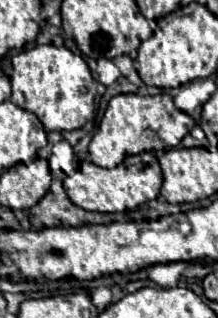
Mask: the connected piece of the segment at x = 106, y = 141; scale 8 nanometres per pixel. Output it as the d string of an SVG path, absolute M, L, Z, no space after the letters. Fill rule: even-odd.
M134 93L116 95L110 99L106 113L100 121L100 127L92 137L90 143L92 163L110 169L122 163L124 155L138 155L144 151L160 151L160 149L176 147L186 137L186 133L190 133L194 125L196 125L194 119L184 111L178 111L172 97L166 93L154 97L152 95L142 97Z

